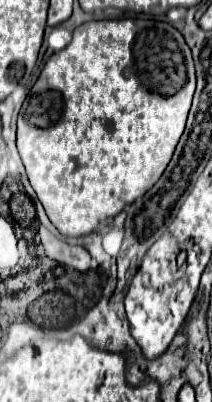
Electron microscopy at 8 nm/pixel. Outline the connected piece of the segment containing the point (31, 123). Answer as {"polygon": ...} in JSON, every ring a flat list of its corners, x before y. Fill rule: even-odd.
{"polygon":[[114,19,114,21,88,21,74,29,72,41,46,61,38,81,30,89,30,95,18,115,18,151,26,167,26,175,40,203,44,205,48,219,64,237,80,237,96,231,100,223,104,223,108,217,116,217,124,209,124,205,142,197,160,179,184,131,194,89,196,89,196,75,194,75,190,49,182,33,178,33,170,23,154,21,154,19]]}

